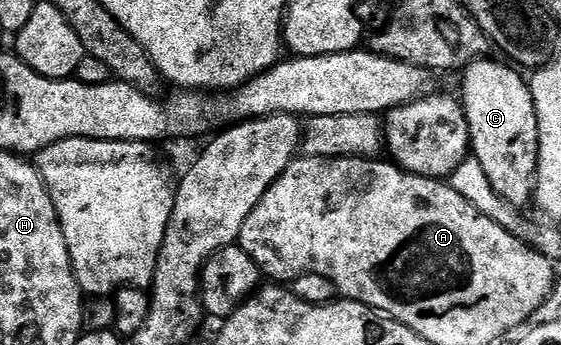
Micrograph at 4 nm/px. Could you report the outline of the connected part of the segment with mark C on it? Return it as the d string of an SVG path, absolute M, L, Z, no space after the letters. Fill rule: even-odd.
M491 59L474 60L461 76L461 103L471 135L470 151L485 170L488 184L501 198L518 206L530 205L538 166L534 102L528 81L522 80L514 67Z

